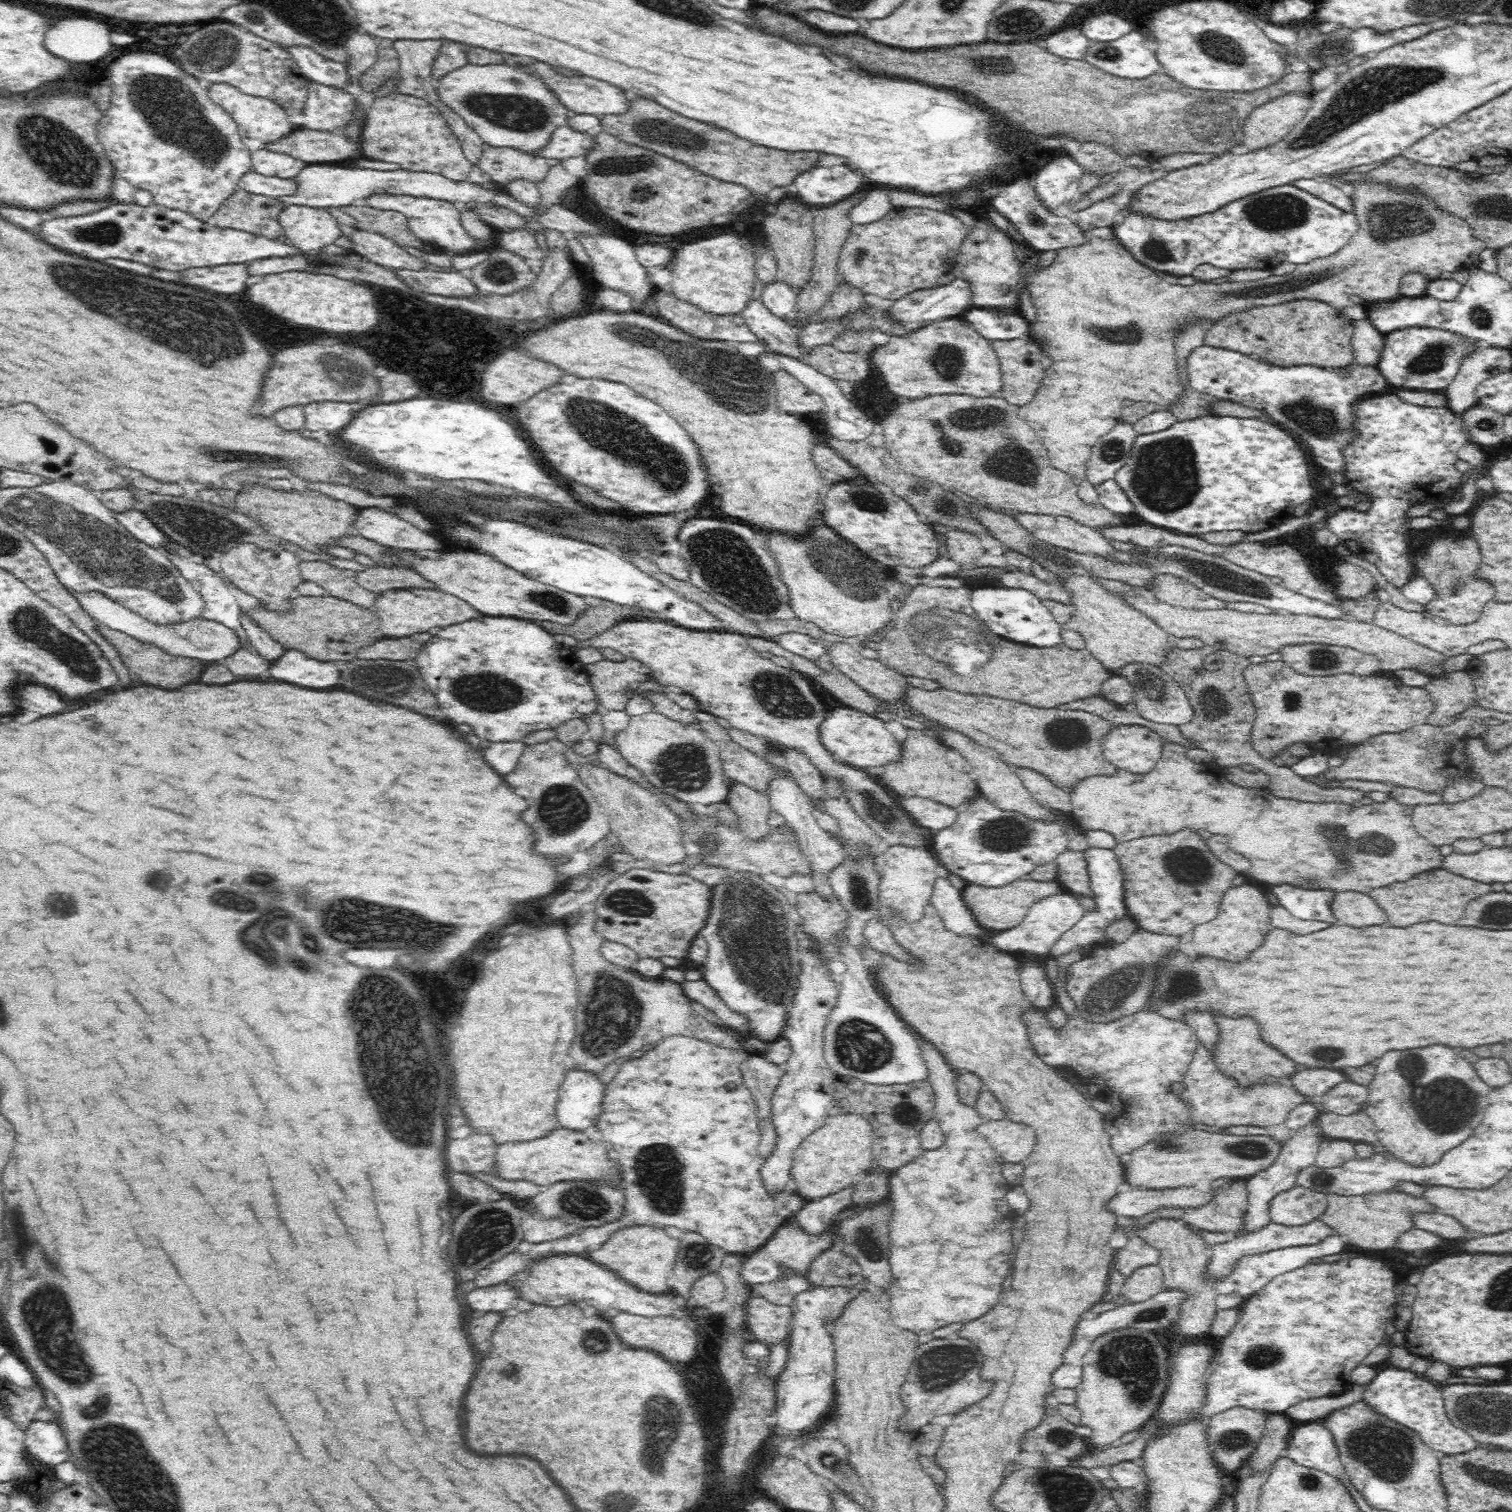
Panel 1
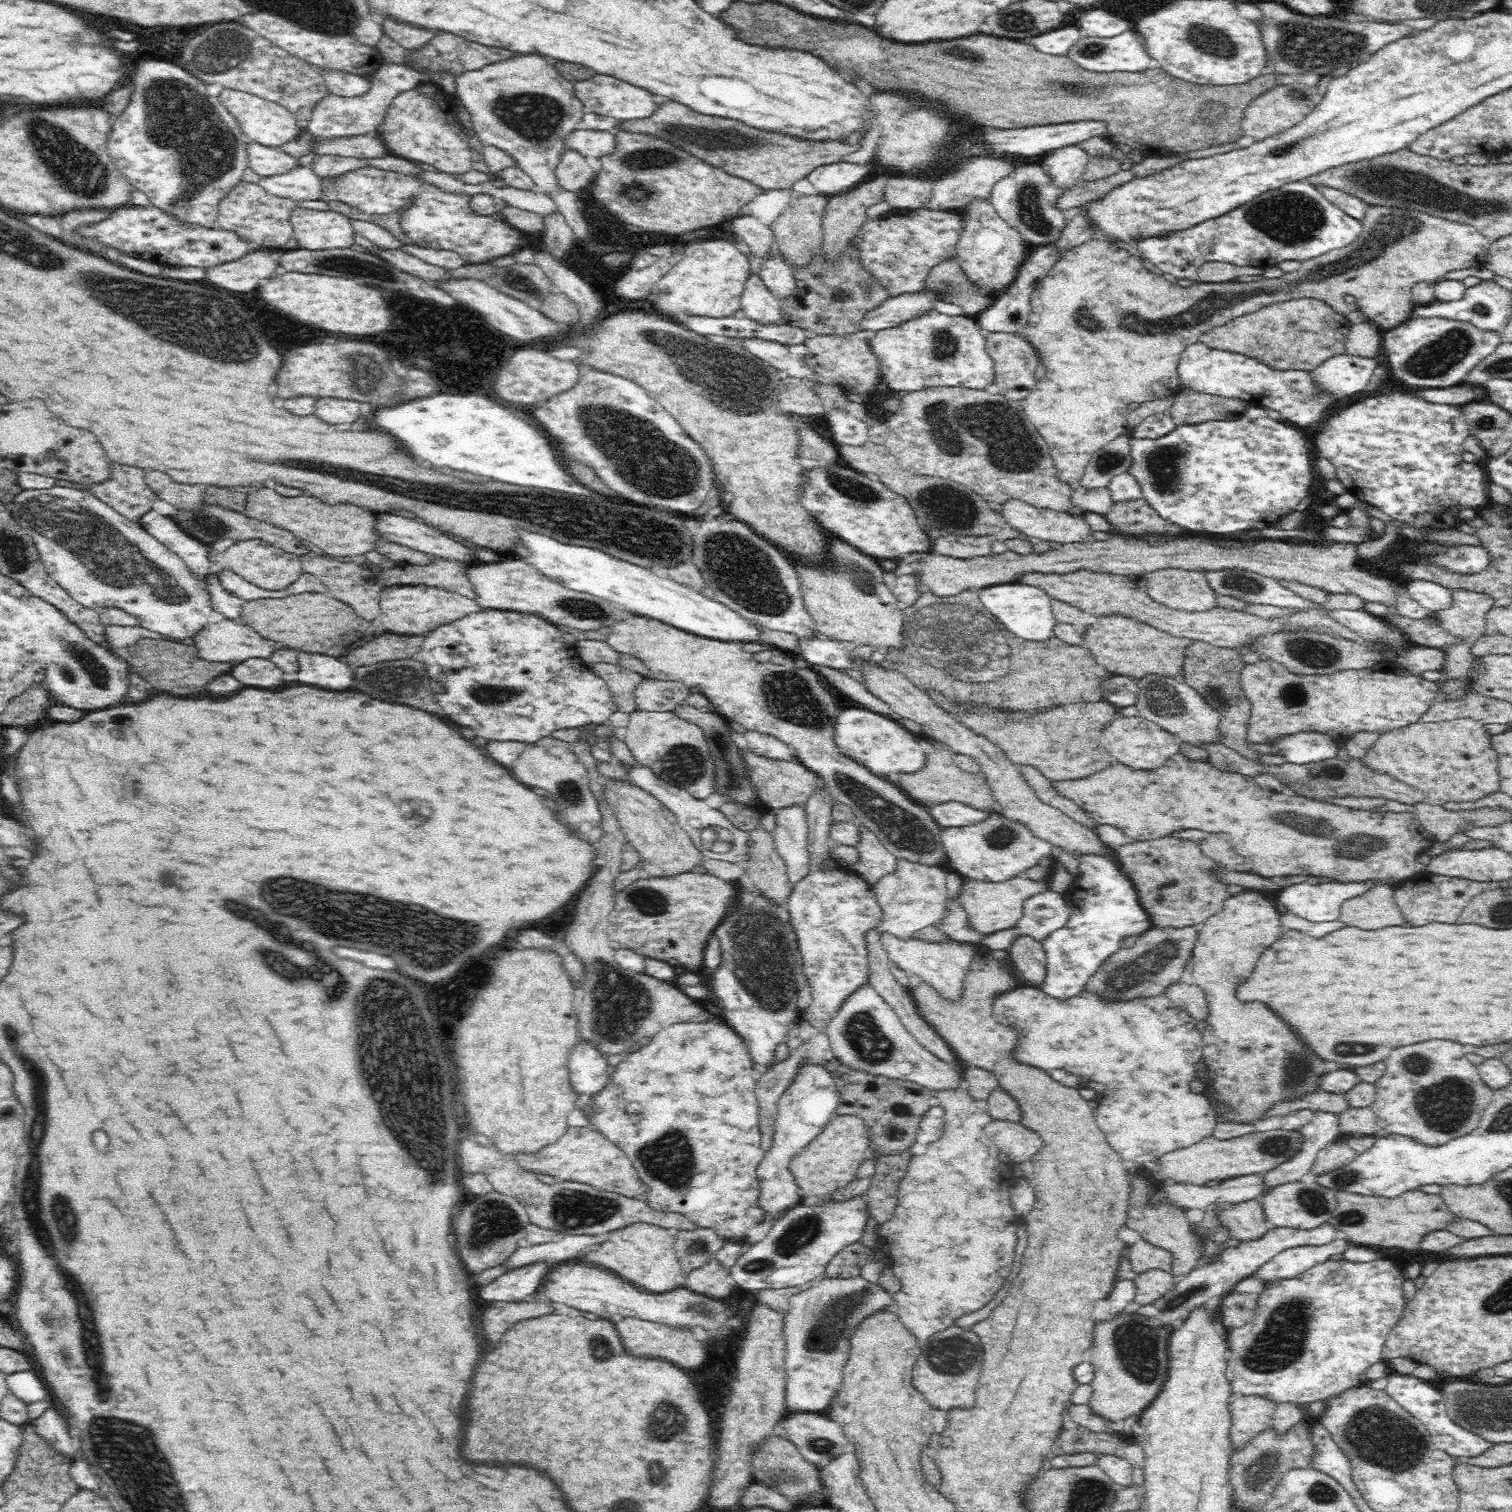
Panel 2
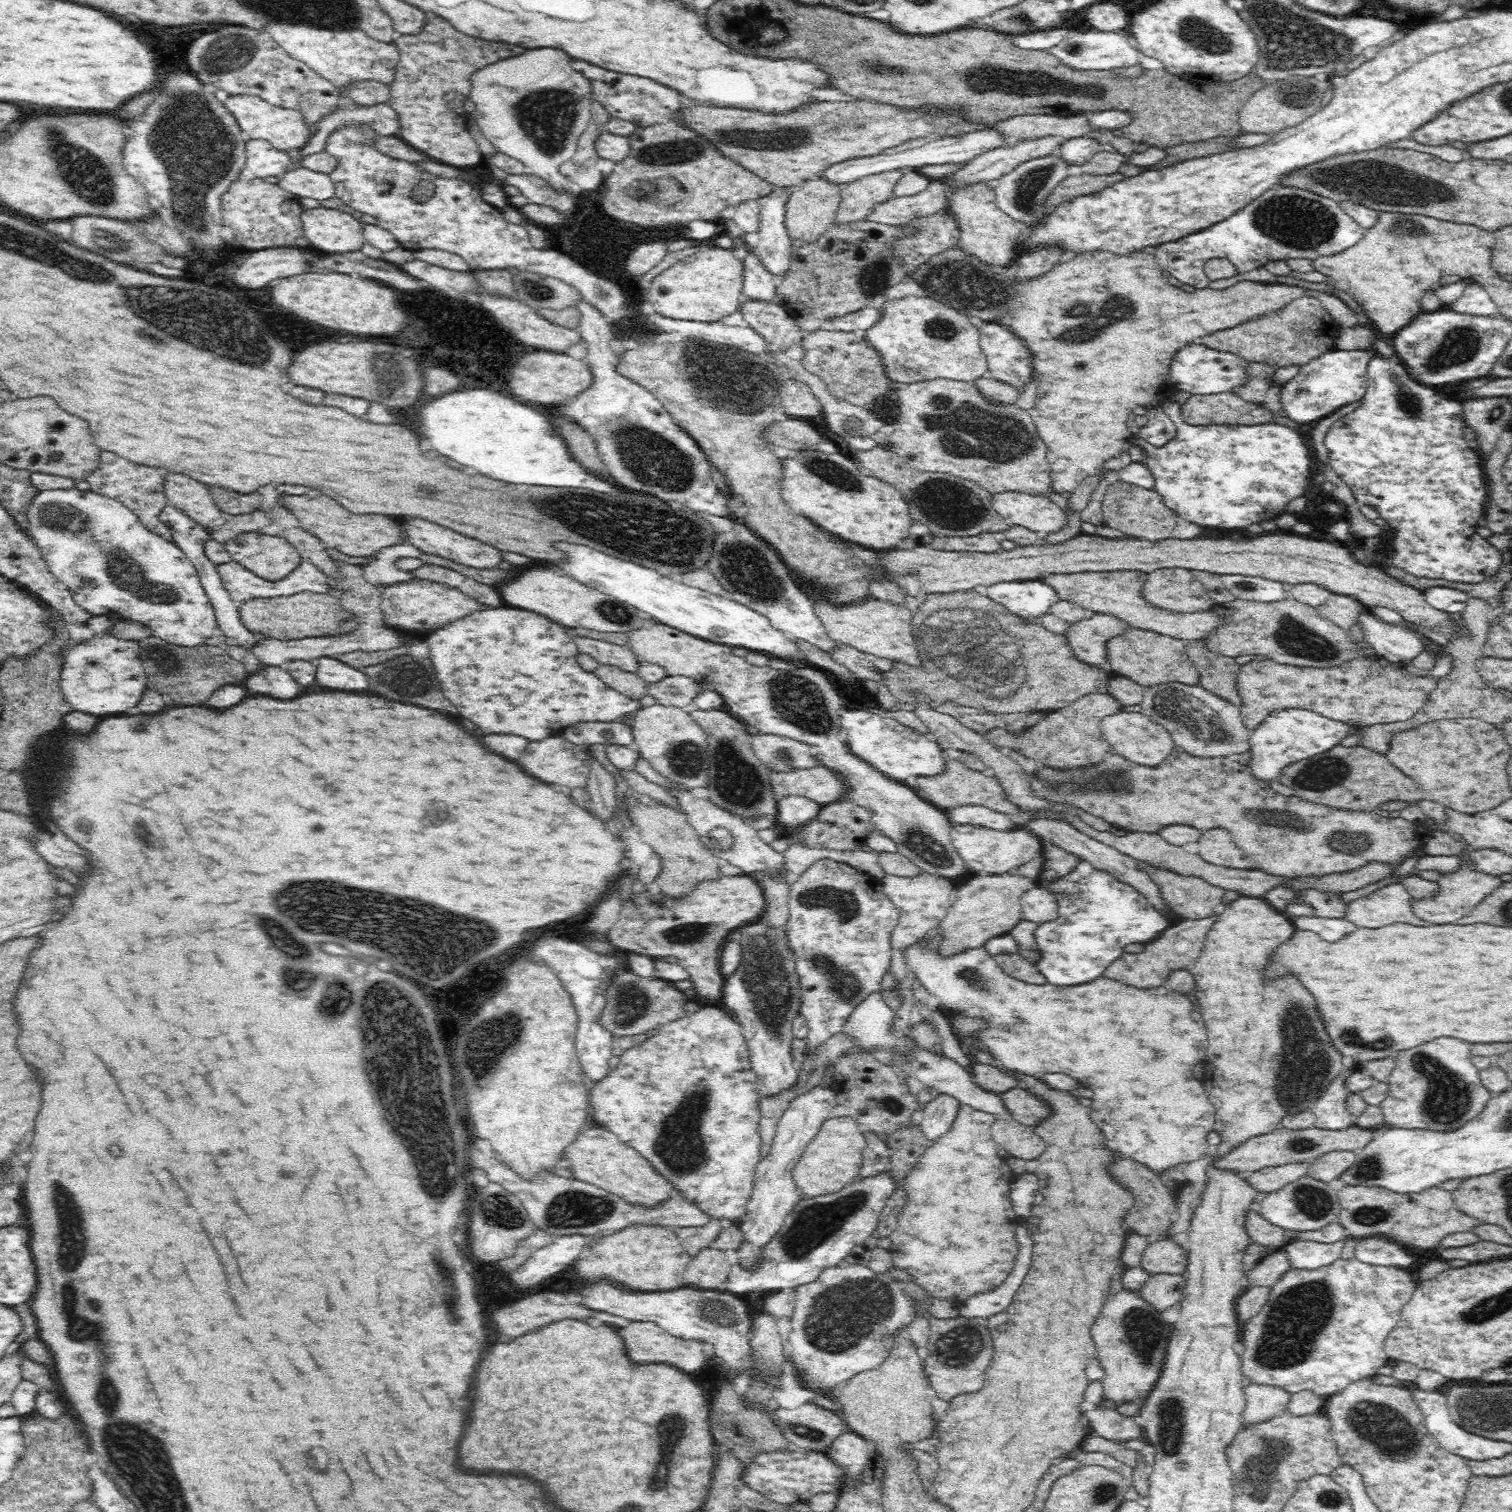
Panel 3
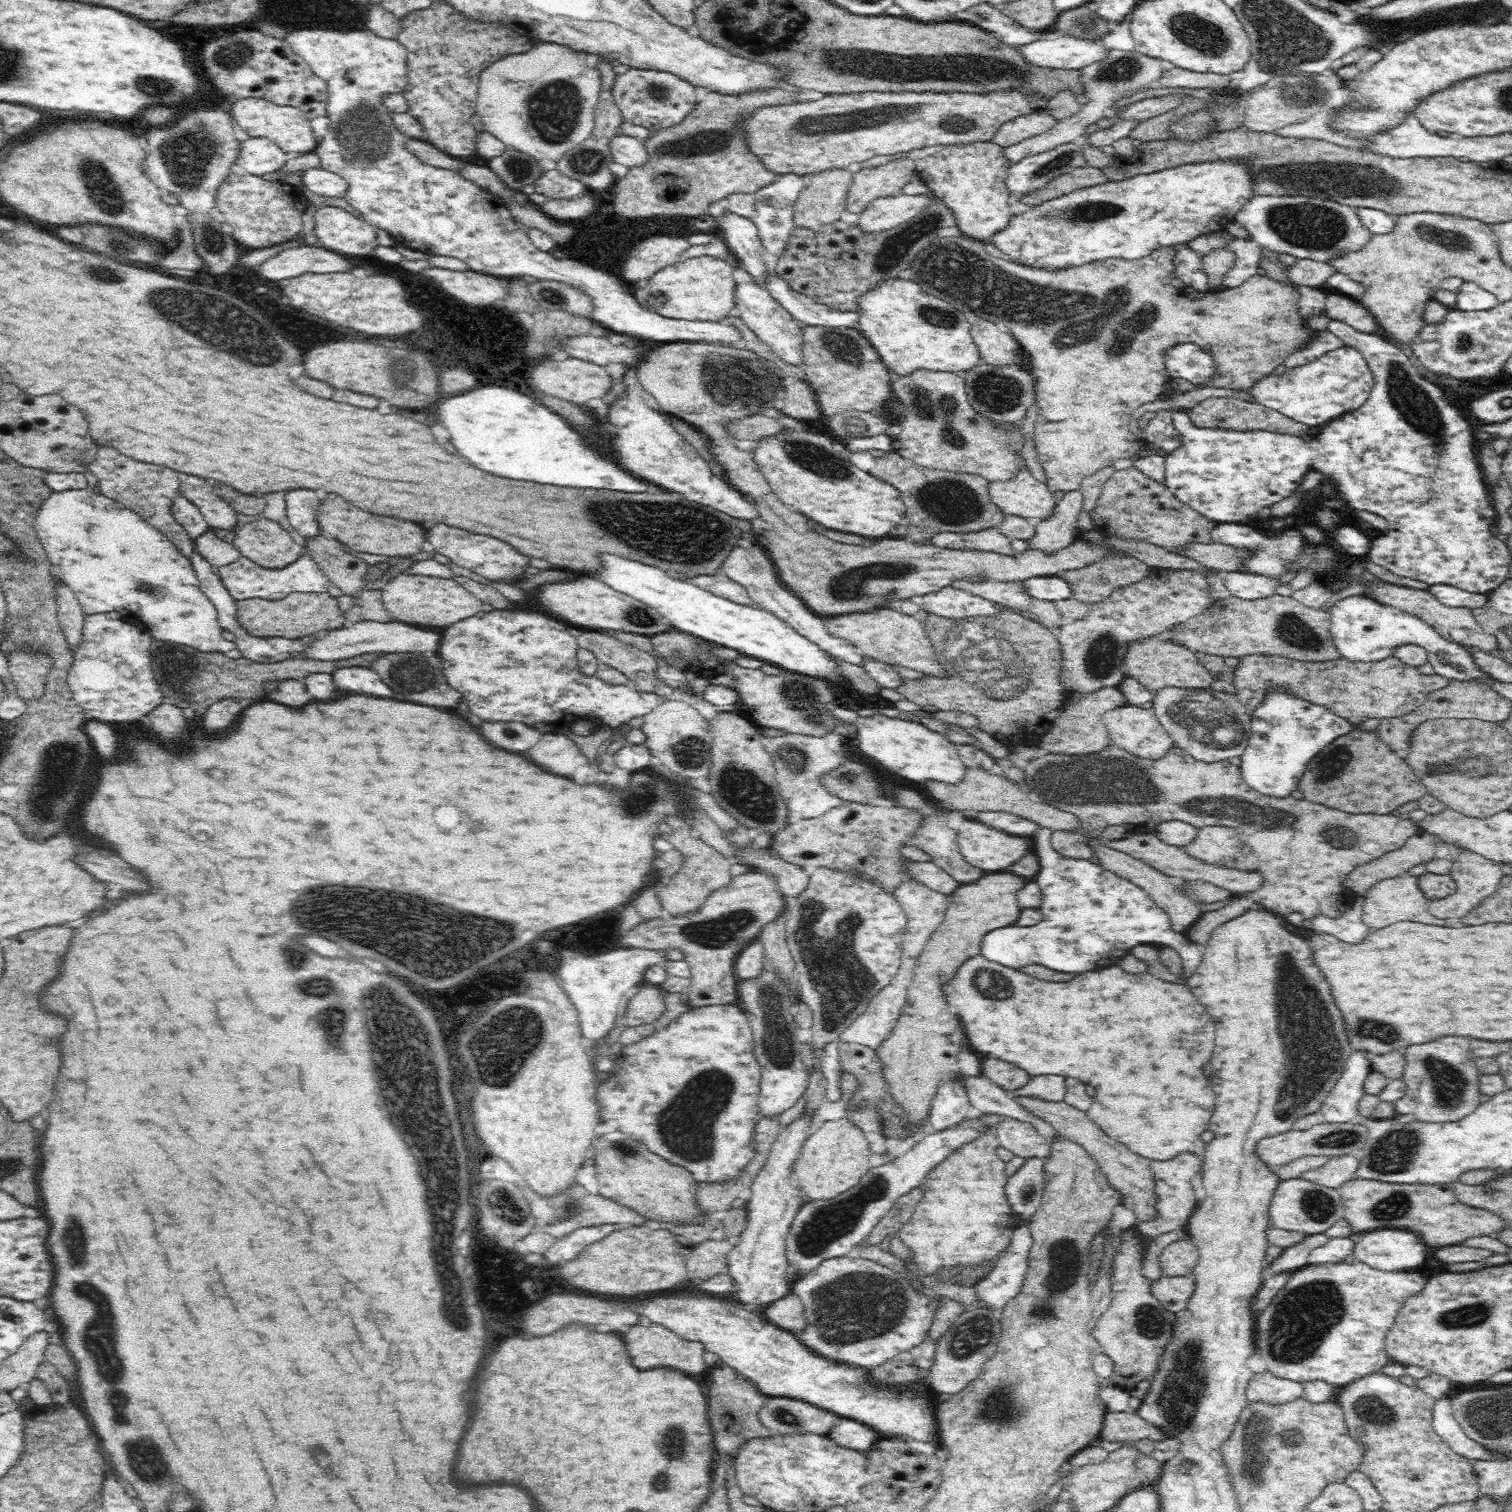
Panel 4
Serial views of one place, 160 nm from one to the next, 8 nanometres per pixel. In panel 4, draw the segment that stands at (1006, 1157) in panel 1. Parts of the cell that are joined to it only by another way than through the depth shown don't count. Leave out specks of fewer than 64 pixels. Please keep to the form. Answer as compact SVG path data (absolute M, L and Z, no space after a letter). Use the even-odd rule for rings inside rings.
M1005 1118L995 1126L995 1134L1002 1148L1026 1160L1047 1158L1050 1154L1047 1139L1029 1123Z

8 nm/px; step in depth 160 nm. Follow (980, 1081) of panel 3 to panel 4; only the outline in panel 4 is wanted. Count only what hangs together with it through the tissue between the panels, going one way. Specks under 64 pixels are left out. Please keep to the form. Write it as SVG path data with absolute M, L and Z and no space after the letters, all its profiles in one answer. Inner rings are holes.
M996 1058L981 1059L981 1074L987 1080L997 1084L1002 1090L1014 1092L1022 1088L1029 1080L1030 1075L1021 1068L1016 1068L1009 1062Z

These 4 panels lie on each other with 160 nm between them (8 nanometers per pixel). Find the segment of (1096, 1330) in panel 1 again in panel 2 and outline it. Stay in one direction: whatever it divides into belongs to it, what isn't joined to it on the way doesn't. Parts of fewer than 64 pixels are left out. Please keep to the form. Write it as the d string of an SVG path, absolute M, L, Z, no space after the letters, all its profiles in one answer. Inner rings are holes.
M1327 1222L1311 1230L1299 1230L1286 1227L1276 1227L1274 1230L1268 1230L1262 1238L1258 1240L1241 1241L1238 1246L1220 1248L1219 1255L1213 1259L1202 1260L1198 1266L1192 1269L1185 1278L1174 1285L1171 1291L1161 1294L1155 1301L1144 1305L1131 1305L1123 1310L1123 1314L1137 1314L1140 1317L1147 1318L1156 1326L1166 1326L1174 1324L1176 1320L1186 1321L1186 1318L1196 1310L1204 1307L1204 1304L1210 1298L1225 1296L1228 1290L1232 1290L1235 1283L1240 1282L1250 1276L1254 1270L1268 1262L1275 1254L1286 1250L1287 1248L1296 1248L1296 1246L1322 1246L1332 1240L1340 1237L1335 1228Z

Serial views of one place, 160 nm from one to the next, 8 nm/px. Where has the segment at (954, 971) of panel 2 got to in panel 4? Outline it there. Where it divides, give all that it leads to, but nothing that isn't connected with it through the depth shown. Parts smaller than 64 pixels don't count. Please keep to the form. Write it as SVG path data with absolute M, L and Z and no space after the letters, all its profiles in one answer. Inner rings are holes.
M977 954L967 958L960 964L955 973L947 981L944 981L939 986L939 989L943 992L947 1004L954 1006L968 1045L972 1050L980 1052L980 1055L984 1054L986 1059L996 1058L1009 1062L1016 1068L1025 1070L1030 1076L1053 1074L1078 1078L1082 1082L1088 1082L1094 1076L1094 1072L1098 1070L1096 1078L1092 1078L1088 1082L1088 1086L1092 1086L1096 1090L1096 1094L1094 1094L1092 1106L1085 1114L1109 1138L1123 1144L1128 1150L1142 1158L1148 1159L1150 1162L1172 1161L1178 1158L1182 1152L1196 1154L1196 1157L1203 1158L1207 1146L1206 1142L1200 1138L1200 1134L1206 1132L1208 1126L1210 1126L1210 1118L1214 1114L1214 1092L1210 1090L1208 1078L1202 1074L1202 1066L1210 1060L1210 1054L1212 1054L1212 1048L1214 1048L1214 1022L1206 1014L1206 1010L1202 1010L1200 1002L1196 1000L1196 996L1186 985L1170 983L1158 979L1150 973L1139 974L1137 975L1138 978L1134 978L1134 976L1134 974L1124 974L1123 970L1120 972L1117 966L1110 966L1106 969L1078 975L1075 979L1068 981L1045 981L1044 979L1032 977L1020 970L1002 966L986 959L981 954Z

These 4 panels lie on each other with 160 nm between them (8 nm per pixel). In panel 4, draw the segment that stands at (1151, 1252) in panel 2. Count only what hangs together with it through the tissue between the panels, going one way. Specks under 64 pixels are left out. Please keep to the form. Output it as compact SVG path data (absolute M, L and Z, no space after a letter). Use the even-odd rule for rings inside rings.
M1180 1238L1168 1244L1158 1254L1158 1266L1166 1276L1190 1276L1192 1269L1197 1265L1199 1250L1196 1245L1186 1239Z

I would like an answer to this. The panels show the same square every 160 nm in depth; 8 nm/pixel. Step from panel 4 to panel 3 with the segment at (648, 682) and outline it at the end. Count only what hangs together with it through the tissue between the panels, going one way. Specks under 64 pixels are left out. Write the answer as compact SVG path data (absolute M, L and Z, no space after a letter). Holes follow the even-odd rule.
M576 636L573 640L578 646L578 652L590 655L598 664L612 665L633 673L637 669L638 658L628 646L618 646L582 636Z

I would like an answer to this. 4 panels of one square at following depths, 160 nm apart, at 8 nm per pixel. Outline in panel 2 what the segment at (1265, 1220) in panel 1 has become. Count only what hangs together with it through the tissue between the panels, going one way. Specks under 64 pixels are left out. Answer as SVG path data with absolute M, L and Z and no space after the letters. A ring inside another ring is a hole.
M1316 1112L1313 1120L1298 1131L1302 1141L1299 1142L1294 1156L1261 1174L1263 1186L1270 1191L1282 1184L1298 1182L1304 1174L1311 1171L1318 1159L1318 1153L1340 1135L1338 1126L1336 1115Z

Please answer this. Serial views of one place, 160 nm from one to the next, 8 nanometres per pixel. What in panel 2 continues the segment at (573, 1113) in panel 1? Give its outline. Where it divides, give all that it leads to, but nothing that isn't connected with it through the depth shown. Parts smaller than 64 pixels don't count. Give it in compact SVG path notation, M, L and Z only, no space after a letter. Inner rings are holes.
M578 1044L578 1048L570 1053L568 1061L569 1083L576 1095L593 1098L598 1095L609 1078L606 1073L606 1058L598 1054L590 1044Z

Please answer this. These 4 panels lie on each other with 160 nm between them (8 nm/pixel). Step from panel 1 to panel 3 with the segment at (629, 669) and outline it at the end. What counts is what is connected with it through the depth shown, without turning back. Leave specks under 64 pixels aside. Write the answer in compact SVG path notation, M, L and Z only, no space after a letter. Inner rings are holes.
M598 664L593 674L612 690L628 696L630 700L640 700L645 695L646 683L635 672L628 672L612 665Z

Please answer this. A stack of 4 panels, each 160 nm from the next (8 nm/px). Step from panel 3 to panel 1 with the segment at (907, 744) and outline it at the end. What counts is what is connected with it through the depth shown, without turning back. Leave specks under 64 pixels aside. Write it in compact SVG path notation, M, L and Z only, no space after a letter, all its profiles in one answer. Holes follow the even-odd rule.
M850 707L836 708L830 710L830 714L818 725L819 739L828 753L840 757L845 764L858 769L882 766L902 754L900 743L885 729L884 723L878 717Z

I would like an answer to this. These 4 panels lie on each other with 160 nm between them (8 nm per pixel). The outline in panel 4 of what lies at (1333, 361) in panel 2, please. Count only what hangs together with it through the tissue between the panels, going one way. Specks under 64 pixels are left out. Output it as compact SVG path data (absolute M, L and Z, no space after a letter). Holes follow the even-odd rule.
M1343 346L1332 350L1298 368L1289 368L1280 375L1270 374L1262 378L1250 394L1254 402L1273 408L1282 415L1305 424L1318 426L1340 418L1342 415L1356 410L1369 397L1373 387L1373 376L1362 353L1353 348Z

